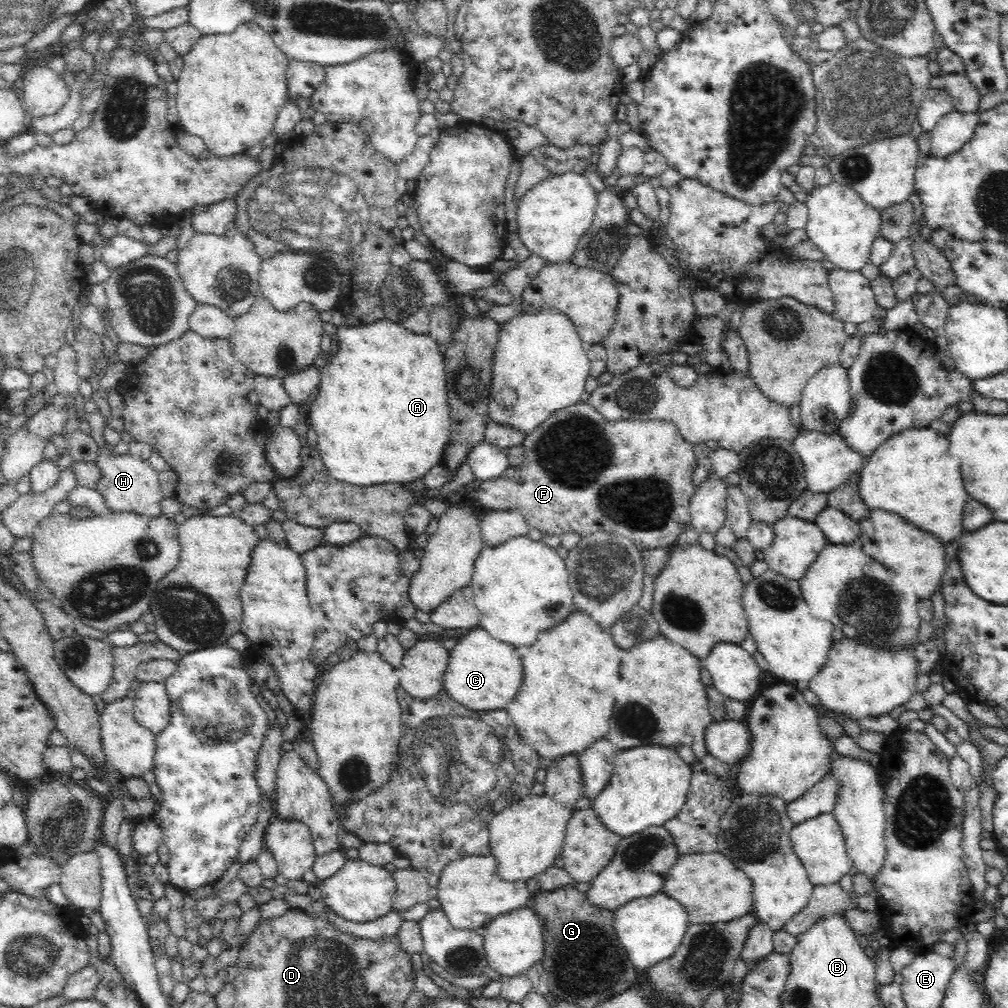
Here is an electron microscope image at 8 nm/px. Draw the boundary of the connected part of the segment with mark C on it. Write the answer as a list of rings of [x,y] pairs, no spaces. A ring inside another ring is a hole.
[[[479,626],[463,635],[450,649],[442,677],[444,692],[448,692],[458,704],[480,712],[504,709],[514,700],[521,682],[522,666],[514,658],[514,648],[498,642]]]

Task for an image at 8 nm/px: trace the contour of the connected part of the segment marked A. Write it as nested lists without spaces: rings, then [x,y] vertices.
[[[386,318],[375,320],[373,323],[364,324],[364,326],[337,326],[336,338],[338,338],[340,348],[338,348],[338,352],[330,358],[332,362],[321,363],[319,385],[317,386],[318,394],[304,411],[305,422],[307,422],[309,428],[314,430],[314,434],[318,437],[316,449],[326,471],[330,474],[330,477],[348,485],[372,487],[378,484],[393,483],[405,487],[417,486],[420,479],[434,466],[441,465],[445,444],[448,444],[451,433],[452,423],[448,389],[446,388],[446,369],[441,345],[429,334],[428,336],[412,334],[412,332],[404,330],[402,325],[396,323],[392,324],[392,322]]]

